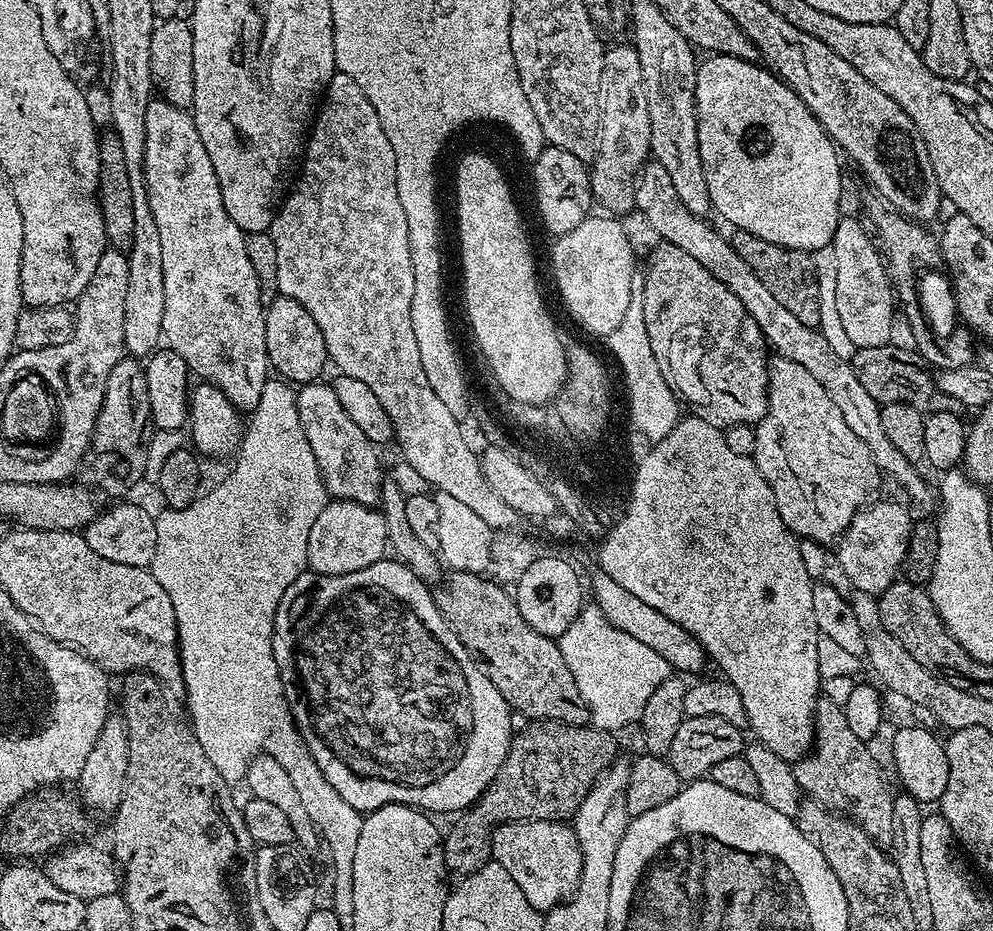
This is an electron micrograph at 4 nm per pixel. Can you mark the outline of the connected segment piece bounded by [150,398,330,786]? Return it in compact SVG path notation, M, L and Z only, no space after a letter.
M258 398L258 406L247 417L246 427L240 437L240 447L234 456L236 465L225 474L224 481L214 485L208 493L205 491L198 495L196 500L184 509L164 510L164 513L159 513L156 516L158 542L150 571L154 574L154 578L158 578L162 590L166 590L166 594L170 594L170 602L174 606L176 629L180 635L178 645L180 665L184 674L182 692L183 695L188 695L186 712L190 717L192 730L196 733L202 750L208 753L210 766L214 766L218 770L218 774L222 774L222 778L232 786L236 786L239 780L241 783L247 777L250 762L261 754L274 757L282 766L282 770L286 770L286 774L290 774L291 780L300 780L300 776L296 776L296 772L292 772L292 768L288 768L288 764L296 764L296 760L292 760L292 756L296 756L296 752L305 752L309 748L308 744L300 748L301 742L305 740L304 736L296 740L296 736L301 732L300 728L292 732L292 727L297 724L297 721L294 720L288 724L288 717L294 714L293 709L284 712L284 706L290 700L284 694L284 680L280 677L282 666L278 662L274 662L272 635L274 634L274 618L278 614L278 602L282 602L282 594L286 594L290 582L298 579L308 568L306 542L310 542L310 529L314 526L318 514L322 514L330 497L328 491L324 489L324 479L318 470L314 450L310 450L310 442L308 440L288 440L288 436L296 436L296 432L288 432L288 428L284 428L284 444L280 444L280 412L264 412L264 400Z

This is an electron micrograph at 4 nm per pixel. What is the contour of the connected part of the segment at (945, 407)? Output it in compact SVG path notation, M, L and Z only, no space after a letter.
M889 342L882 346L857 348L851 353L852 369L856 372L858 382L862 382L863 388L866 389L866 394L870 394L870 398L874 398L881 406L905 404L914 406L925 414L929 412L959 413L962 405L954 398L950 398L950 394L942 394L942 390L938 390L935 375L921 363L917 353L912 350L907 352L904 348L895 348L894 345L895 343Z

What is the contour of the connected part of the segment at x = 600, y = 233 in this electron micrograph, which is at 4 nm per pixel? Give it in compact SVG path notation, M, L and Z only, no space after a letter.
M590 214L582 222L578 222L578 226L574 226L574 230L570 230L566 234L555 237L554 243L556 245L552 248L552 276L556 279L556 288L560 291L560 300L564 303L566 311L572 315L572 320L581 328L584 332L589 332L592 336L600 336L600 338L606 338L613 330L618 326L618 322L622 322L622 318L626 314L626 310L630 306L630 302L634 298L634 284L632 288L632 279L637 279L638 268L636 272L636 256L632 253L632 244L628 241L628 232L619 224L619 219L613 218L608 214Z

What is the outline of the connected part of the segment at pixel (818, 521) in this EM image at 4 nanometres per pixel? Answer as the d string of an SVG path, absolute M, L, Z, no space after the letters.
M776 358L769 363L768 405L764 411L763 418L756 421L754 429L756 437L754 438L754 450L751 458L756 464L756 469L762 474L762 478L766 478L770 490L774 494L774 502L778 506L778 514L785 526L792 531L793 536L813 540L825 546L831 545L833 542L839 541L841 534L848 529L854 517L863 508L868 507L869 504L877 499L878 493L876 491L880 488L882 473L874 462L874 454L870 454L870 450L866 447L866 442L862 442L862 438L857 438L854 430L850 430L850 426L846 426L846 421L842 418L842 410L838 410L838 406L834 406L834 402L830 402L830 394L826 394L826 390L822 390L822 385L804 367L798 366L798 362Z

